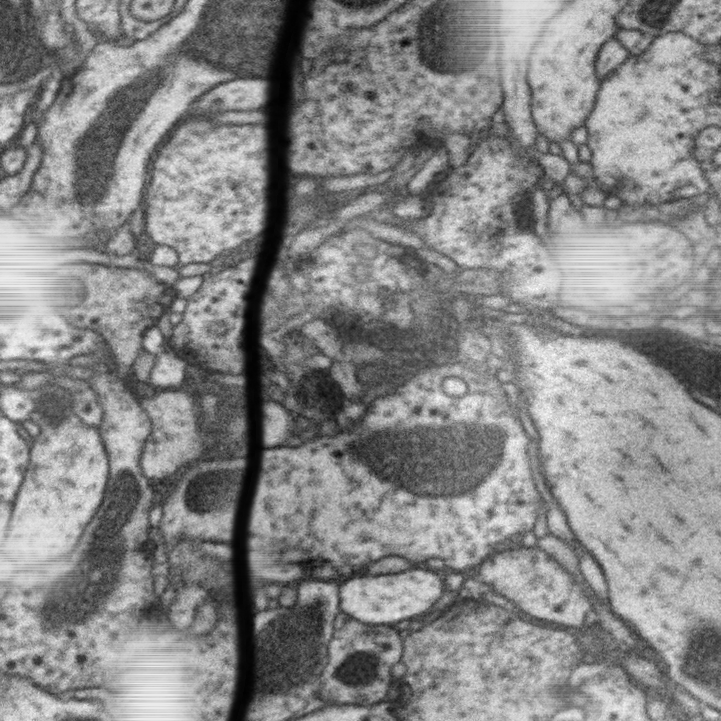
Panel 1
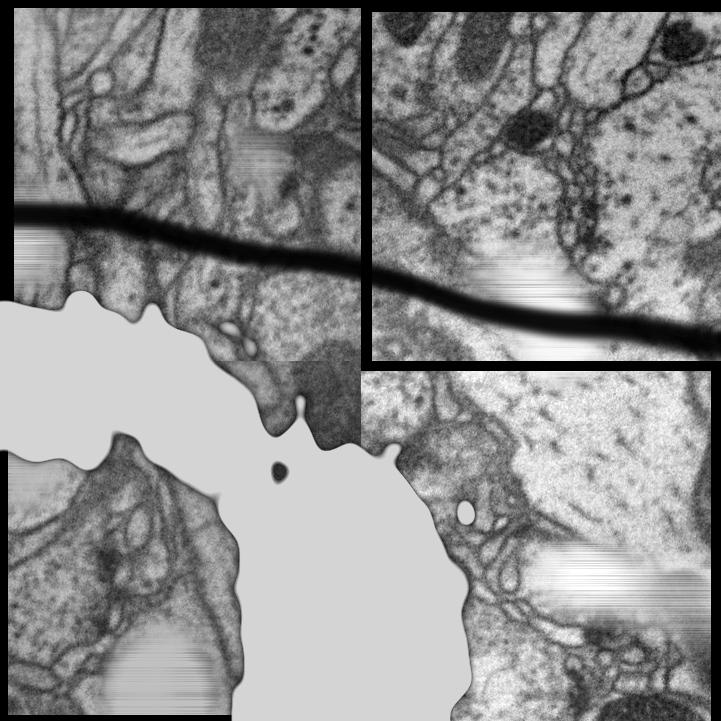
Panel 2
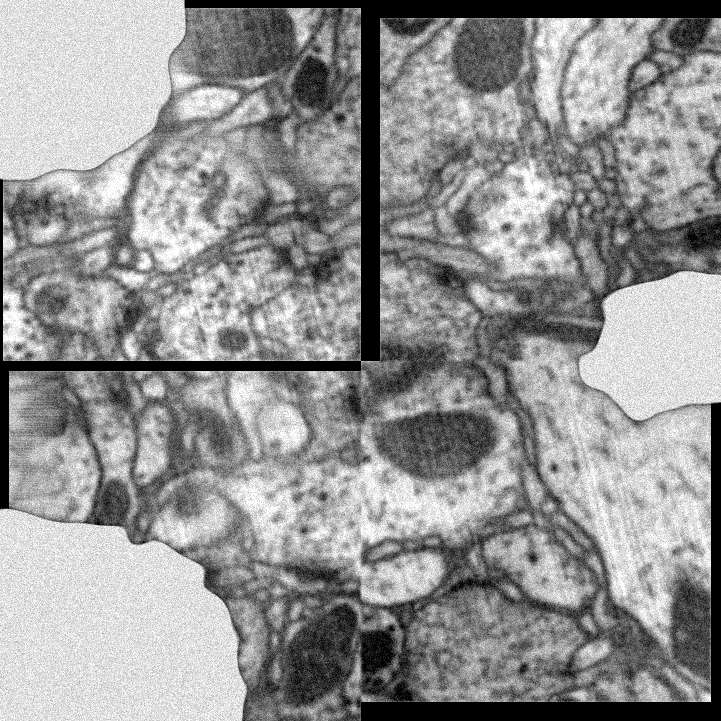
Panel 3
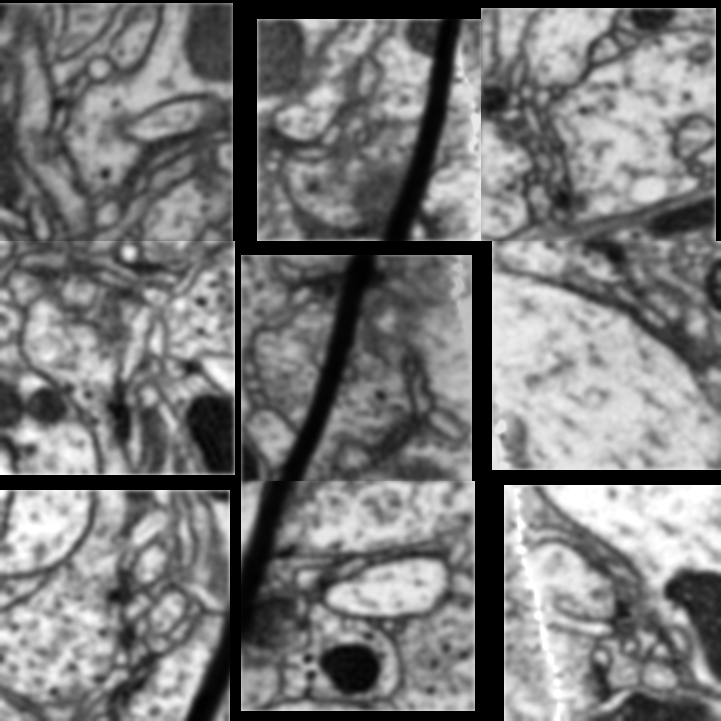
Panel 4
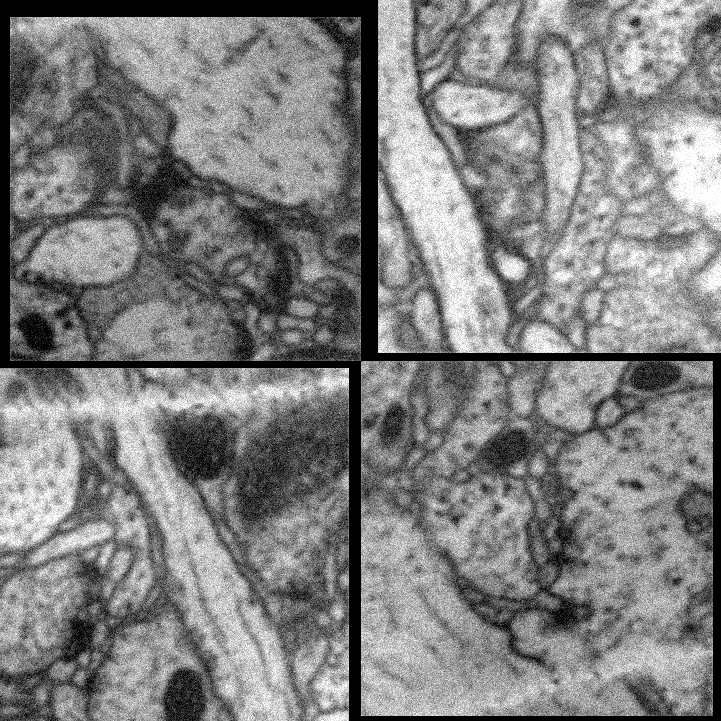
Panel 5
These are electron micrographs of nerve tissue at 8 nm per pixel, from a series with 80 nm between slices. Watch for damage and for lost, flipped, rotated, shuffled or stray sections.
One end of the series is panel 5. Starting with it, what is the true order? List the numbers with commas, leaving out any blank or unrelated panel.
5, 2, 4, 3, 1

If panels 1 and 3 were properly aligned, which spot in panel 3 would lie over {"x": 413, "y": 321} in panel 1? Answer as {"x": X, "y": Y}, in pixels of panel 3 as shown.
{"x": 450, "y": 339}

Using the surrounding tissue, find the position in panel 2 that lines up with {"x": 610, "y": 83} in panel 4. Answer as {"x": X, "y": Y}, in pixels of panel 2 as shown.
{"x": 641, "y": 117}

